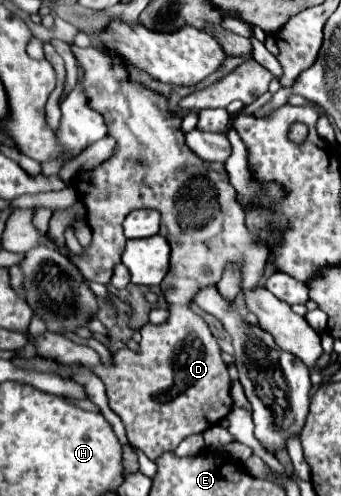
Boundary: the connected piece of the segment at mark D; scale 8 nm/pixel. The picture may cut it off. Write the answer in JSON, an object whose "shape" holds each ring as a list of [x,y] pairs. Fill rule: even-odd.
{"shape":[[[72,46],[72,50],[86,70],[84,86],[86,86],[86,96],[90,100],[90,106],[94,110],[102,112],[102,116],[106,118],[110,136],[116,138],[116,142],[118,142],[114,156],[108,162],[100,164],[92,172],[78,174],[78,178],[74,180],[76,192],[88,208],[88,224],[92,228],[90,248],[86,248],[84,256],[74,254],[74,262],[78,262],[78,268],[86,280],[108,284],[114,274],[114,266],[122,262],[122,252],[126,246],[126,236],[122,230],[124,218],[132,210],[138,210],[138,208],[160,210],[162,212],[160,234],[168,238],[170,248],[172,248],[170,272],[166,274],[166,278],[160,284],[162,294],[168,302],[168,318],[166,318],[166,322],[162,322],[158,326],[156,324],[142,326],[140,350],[132,352],[130,348],[122,348],[122,350],[112,352],[112,366],[104,366],[98,353],[91,347],[74,344],[72,340],[68,340],[60,334],[54,334],[54,332],[44,332],[42,336],[36,336],[32,340],[32,344],[36,348],[36,356],[40,356],[40,358],[52,358],[62,364],[81,363],[90,372],[94,372],[106,386],[106,396],[108,396],[110,408],[112,408],[112,412],[116,412],[120,416],[120,420],[126,428],[128,442],[132,446],[136,446],[138,450],[142,450],[150,460],[156,460],[164,452],[172,452],[186,436],[204,432],[212,424],[218,424],[218,420],[228,416],[228,412],[232,410],[232,396],[230,396],[232,380],[228,376],[226,364],[222,362],[220,348],[214,348],[214,338],[210,338],[210,334],[198,332],[196,316],[190,310],[192,298],[204,286],[216,286],[220,282],[226,264],[240,262],[240,272],[242,272],[240,290],[244,294],[246,310],[256,314],[258,326],[274,338],[274,342],[280,350],[294,354],[306,366],[314,366],[318,356],[322,354],[320,336],[316,330],[310,328],[310,324],[302,316],[294,314],[286,302],[278,300],[272,292],[268,292],[258,282],[258,278],[264,276],[268,255],[277,240],[278,233],[270,230],[271,239],[268,240],[260,235],[252,235],[246,230],[242,208],[236,202],[236,190],[228,180],[228,172],[226,172],[224,164],[210,164],[210,162],[204,162],[198,156],[194,156],[194,152],[184,144],[184,132],[180,130],[182,120],[168,110],[166,98],[160,94],[154,94],[152,90],[148,90],[140,84],[134,84],[128,78],[128,72],[122,64],[112,62],[112,58],[108,58],[102,50],[98,50],[94,46],[92,48]],[[262,240],[265,241],[263,246],[260,244]]]}

